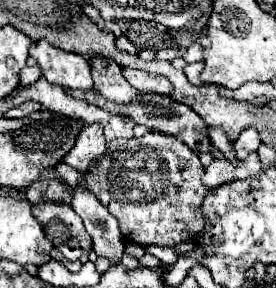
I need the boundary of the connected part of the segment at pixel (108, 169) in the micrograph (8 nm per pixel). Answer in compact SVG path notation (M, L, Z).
M146 133L142 139L118 139L110 141L104 157L100 157L92 169L84 175L88 189L102 201L102 205L118 219L120 231L126 241L140 245L158 245L158 247L176 247L184 241L190 241L204 229L202 201L208 195L208 187L202 185L202 175L206 173L198 155L186 147L180 139L164 133Z

